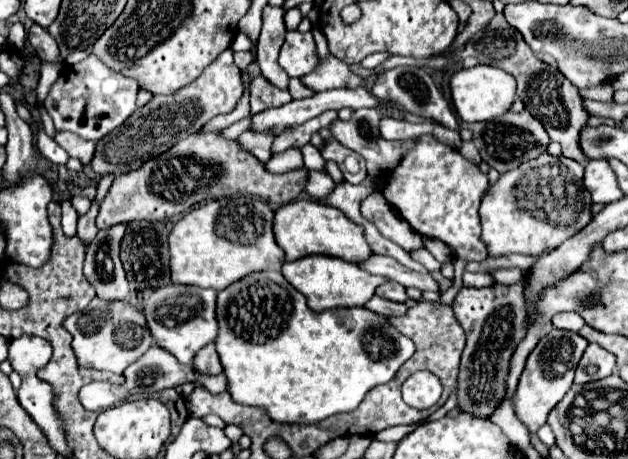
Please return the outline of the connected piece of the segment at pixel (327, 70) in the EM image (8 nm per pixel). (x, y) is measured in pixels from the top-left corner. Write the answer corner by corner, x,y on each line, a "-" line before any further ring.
318,25
312,27
312,35
318,51
318,67
300,79
306,87
310,87
312,91
324,91
330,87
354,87
356,83
364,83
362,77
352,73
350,65
330,55
324,33
322,29
318,29

